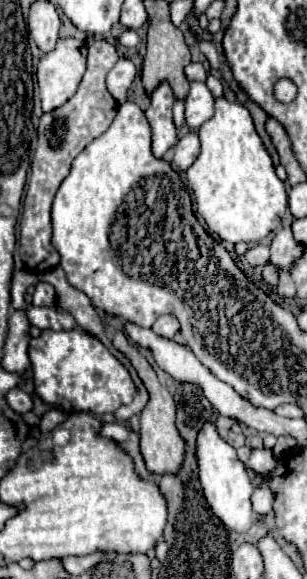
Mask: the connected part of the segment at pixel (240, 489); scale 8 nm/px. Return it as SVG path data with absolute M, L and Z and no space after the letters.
M206 420L202 430L198 432L194 456L198 464L198 476L204 490L204 498L210 504L212 512L222 520L226 528L236 530L236 532L246 532L254 522L252 508L250 508L250 496L252 496L254 486L250 482L246 466L236 456L236 448L222 440L212 420Z

